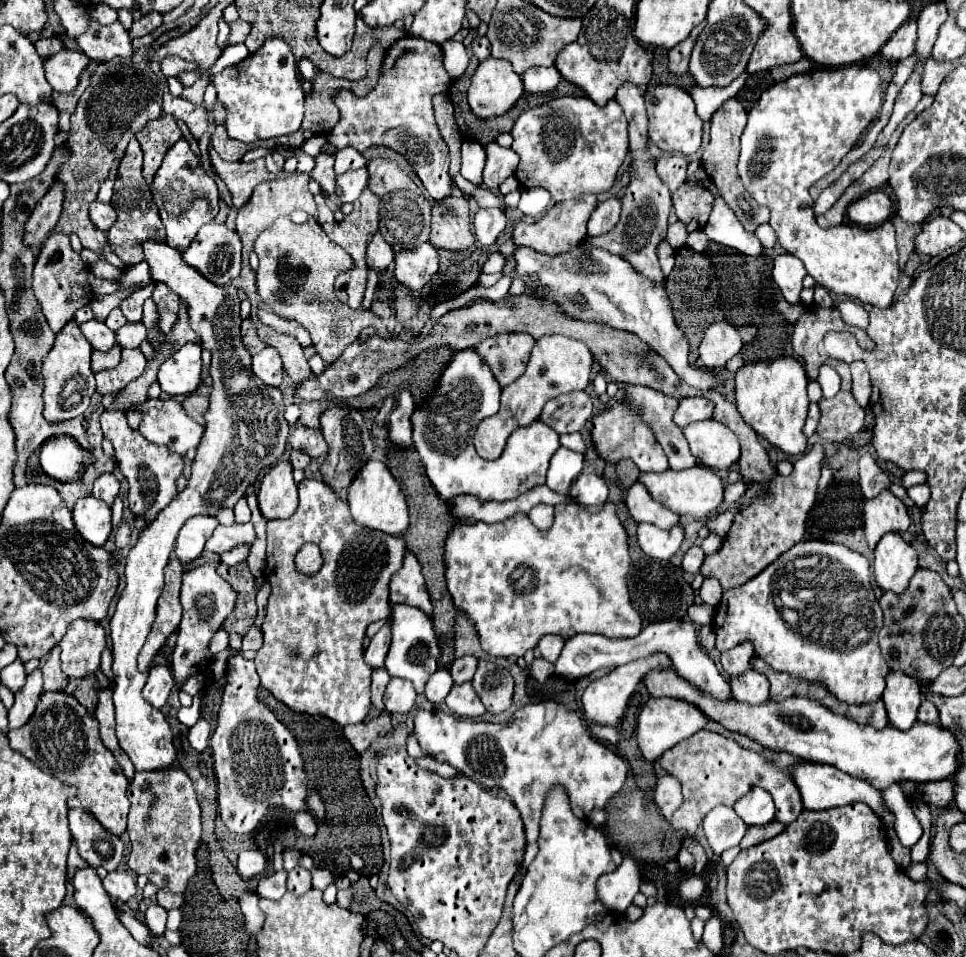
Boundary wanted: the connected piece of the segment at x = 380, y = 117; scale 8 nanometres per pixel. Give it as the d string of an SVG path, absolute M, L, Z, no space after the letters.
M407 35L385 51L377 85L369 91L369 95L357 97L347 89L337 89L331 93L331 101L341 111L341 119L327 139L335 149L355 147L363 153L369 147L383 145L401 153L423 181L427 193L439 201L451 195L447 173L449 153L443 137L439 135L431 101L435 95L443 93L449 83L451 77L443 67L443 49L431 41Z

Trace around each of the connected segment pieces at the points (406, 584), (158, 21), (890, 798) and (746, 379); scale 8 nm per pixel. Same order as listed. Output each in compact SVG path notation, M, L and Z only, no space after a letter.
M413 553L405 555L403 567L391 577L389 589L391 589L391 595L389 595L391 603L411 605L425 611L429 617L433 617L433 605L429 601L429 595L423 583L421 565Z
M147 13L145 17L141 17L139 21L133 23L133 27L129 29L129 35L135 39L135 37L143 37L143 35L149 35L153 33L157 27L163 25L163 15L161 13Z
M891 785L887 789L881 791L881 797L885 797L885 805L889 805L889 813L893 813L893 827L897 831L899 843L903 847L913 847L921 835L923 829L907 801L907 797L903 797L903 791L899 789L899 785Z
M793 357L749 363L735 373L735 405L743 419L771 445L779 447L785 453L797 455L807 449L807 439L801 431L809 405L807 381L809 379L805 375L803 363Z

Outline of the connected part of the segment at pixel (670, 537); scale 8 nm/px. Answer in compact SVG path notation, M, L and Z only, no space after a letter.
M639 523L637 539L645 555L669 561L683 543L683 527L673 525L671 529L659 529L653 523Z

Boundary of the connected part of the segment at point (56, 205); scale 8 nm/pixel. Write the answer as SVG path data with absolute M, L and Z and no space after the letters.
M55 183L49 189L49 193L45 193L45 197L37 203L35 211L31 213L29 221L25 223L25 245L33 247L33 249L41 247L41 243L45 241L45 237L49 235L53 225L57 225L57 221L59 221L63 199L65 199L65 189L61 189L61 185Z

